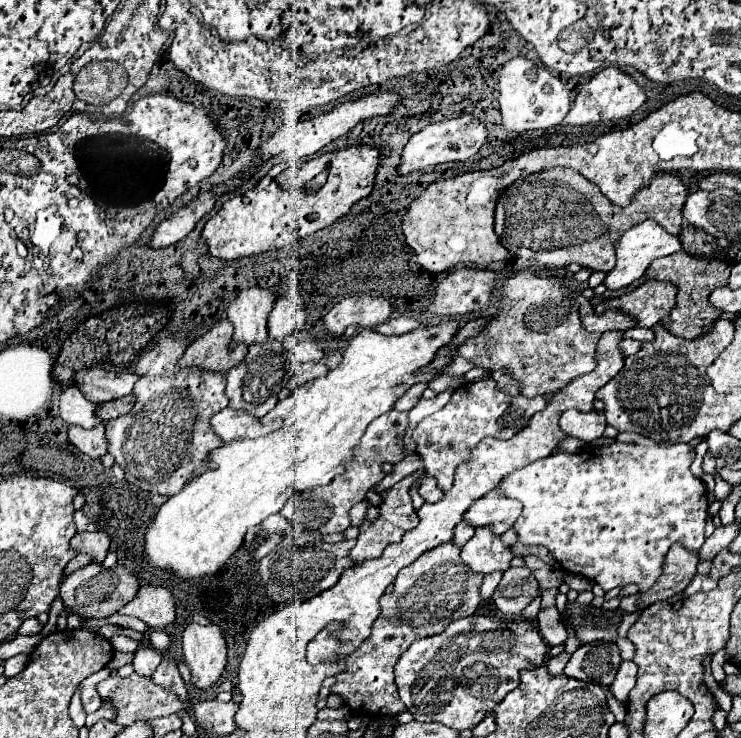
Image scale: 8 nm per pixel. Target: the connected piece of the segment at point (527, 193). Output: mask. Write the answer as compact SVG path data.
M553 168L543 170L537 174L521 176L521 180L515 180L501 192L495 208L495 232L501 244L515 256L533 260L537 264L545 266L567 266L571 262L577 262L581 266L587 266L594 271L610 272L616 264L615 243L619 240L619 228L629 228L641 224L645 218L657 220L669 234L679 234L681 230L681 208L689 196L689 190L683 186L683 182L673 174L657 174L653 176L651 184L635 192L629 206L619 208L611 204L597 186L593 186L587 178L577 174L571 168Z

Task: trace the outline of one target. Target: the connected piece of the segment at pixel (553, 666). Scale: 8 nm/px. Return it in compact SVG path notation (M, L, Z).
M561 652L561 654L557 654L557 656L553 656L549 662L547 662L547 668L549 668L549 674L551 676L559 676L559 674L563 674L563 668L565 668L565 664L569 662L569 652Z

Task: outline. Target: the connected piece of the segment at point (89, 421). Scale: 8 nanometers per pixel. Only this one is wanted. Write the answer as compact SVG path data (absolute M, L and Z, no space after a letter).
M69 386L61 392L59 416L67 424L77 424L81 428L93 428L93 426L101 424L101 420L95 416L95 408L97 408L97 404L89 402L75 386Z

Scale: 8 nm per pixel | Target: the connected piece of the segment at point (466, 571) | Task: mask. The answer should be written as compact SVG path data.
M445 542L433 550L427 550L423 556L419 556L419 560L415 560L411 566L403 568L395 580L395 592L393 594L385 594L379 604L381 604L381 614L373 624L371 636L361 644L361 648L357 652L353 652L347 658L347 670L337 674L337 682L331 688L333 694L339 694L343 698L343 704L355 714L355 716L371 716L371 718L393 718L399 712L407 710L401 704L401 698L397 696L397 684L393 680L393 668L397 664L397 660L401 658L401 654L419 638L431 636L431 634L441 634L453 620L459 618L467 618L473 616L481 596L479 596L479 588L481 588L481 580L483 576L477 576L477 572L473 572L467 564L463 564L461 556L459 556L461 548L455 546L453 542Z

